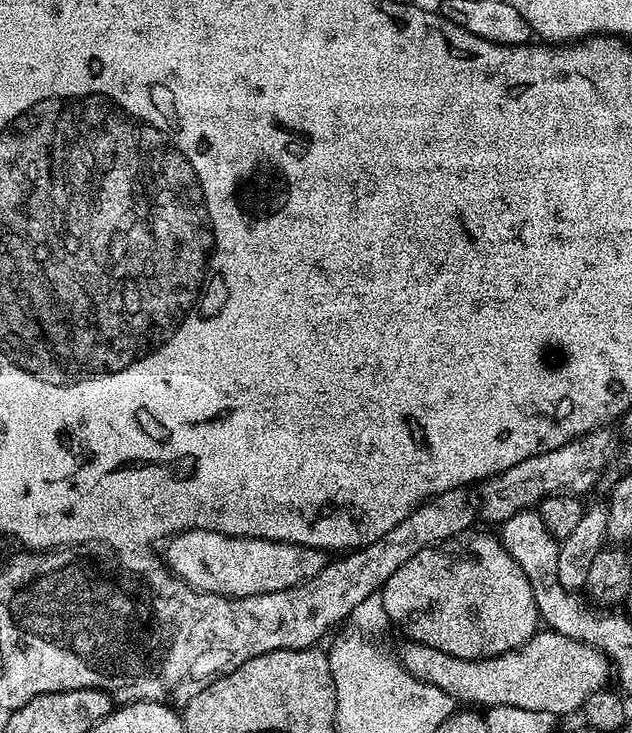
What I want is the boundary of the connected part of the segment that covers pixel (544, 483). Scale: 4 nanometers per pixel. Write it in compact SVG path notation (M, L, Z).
M607 427L598 428L577 440L566 442L566 446L558 446L558 450L526 458L526 462L518 462L510 466L510 470L483 481L478 488L479 515L498 526L514 514L535 509L548 496L590 491L612 460L612 436L608 431Z

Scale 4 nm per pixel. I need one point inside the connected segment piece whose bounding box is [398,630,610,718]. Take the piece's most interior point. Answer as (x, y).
(550, 672)

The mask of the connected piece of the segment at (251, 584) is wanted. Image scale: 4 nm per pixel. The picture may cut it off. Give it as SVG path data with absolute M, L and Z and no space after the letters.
M190 528L167 541L162 559L172 575L199 592L239 598L267 592L281 592L314 578L324 569L326 556L319 548L307 548L277 540L249 536L223 536L217 532Z

